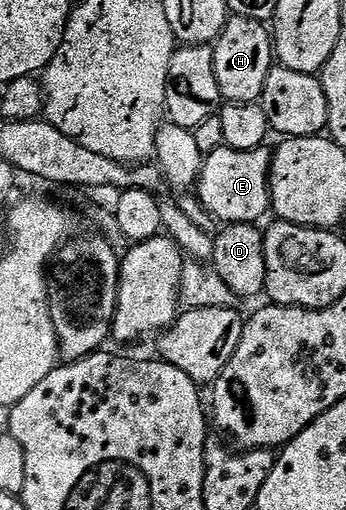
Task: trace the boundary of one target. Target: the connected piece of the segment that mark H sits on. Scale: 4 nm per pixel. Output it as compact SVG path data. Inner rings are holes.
M229 16L226 27L212 45L212 54L214 55L214 79L218 79L221 98L234 105L250 105L259 102L266 87L266 79L274 68L274 37L269 26L262 21Z

